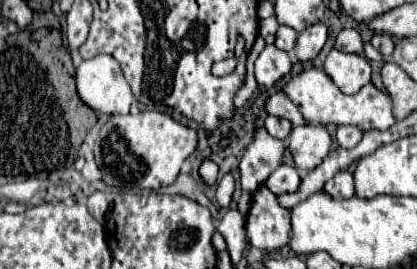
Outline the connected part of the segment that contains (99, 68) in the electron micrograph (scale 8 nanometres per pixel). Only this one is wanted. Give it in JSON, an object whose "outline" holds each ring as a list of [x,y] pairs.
{"outline":[[[99,54],[77,66],[77,92],[97,114],[127,114],[133,102],[121,66],[109,54]]]}

